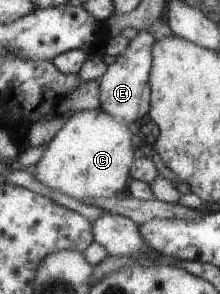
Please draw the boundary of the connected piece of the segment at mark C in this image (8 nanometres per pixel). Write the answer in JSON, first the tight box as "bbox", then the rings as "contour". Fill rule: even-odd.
{"bbox":[32,107,134,204],"contour":[[[99,107],[98,109],[74,112],[46,145],[46,149],[34,169],[32,168],[34,174],[32,176],[46,187],[67,194],[84,204],[86,204],[86,200],[99,200],[100,198],[121,195],[125,192],[127,182],[130,180],[128,171],[130,171],[130,164],[134,160],[134,149],[130,142],[130,135],[124,122],[113,119]]]}

